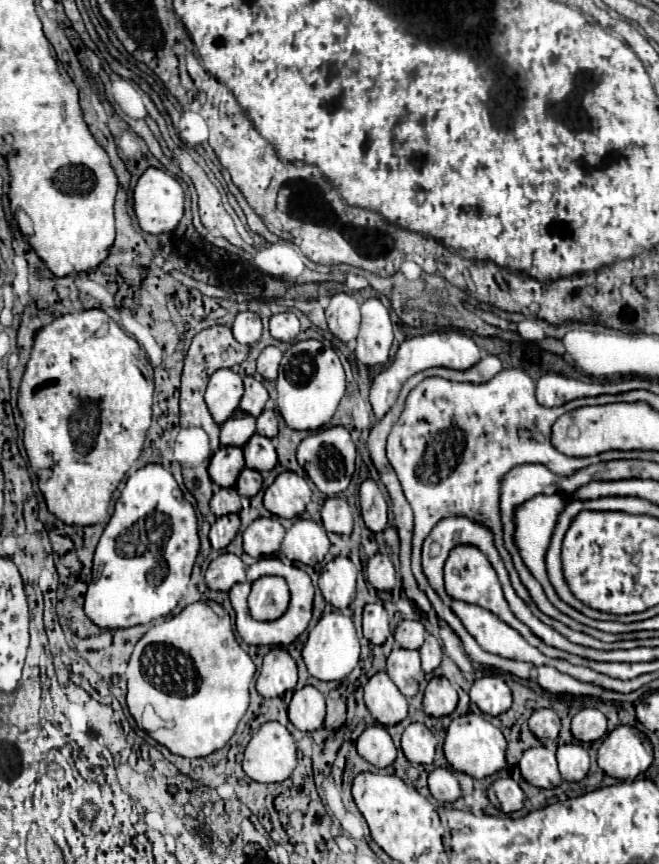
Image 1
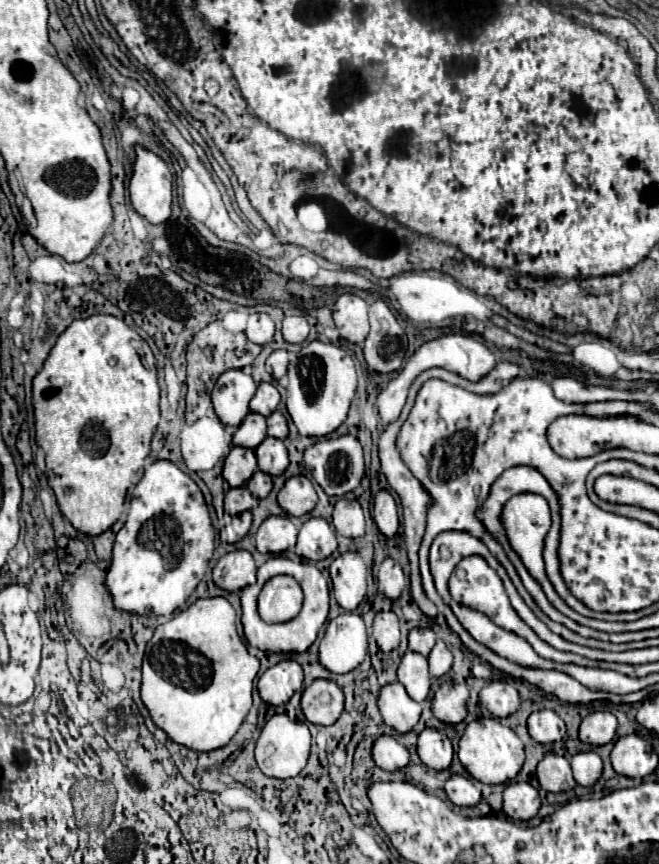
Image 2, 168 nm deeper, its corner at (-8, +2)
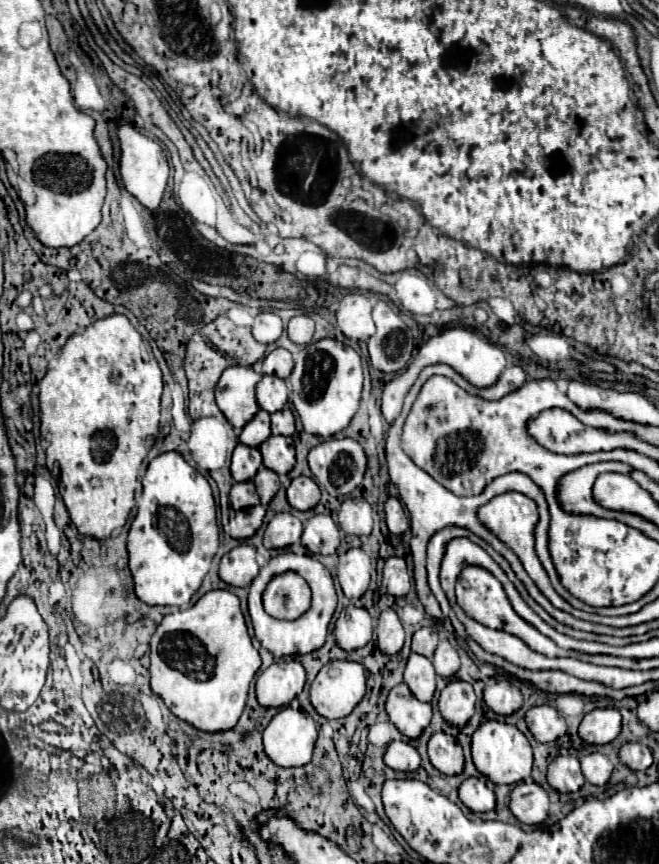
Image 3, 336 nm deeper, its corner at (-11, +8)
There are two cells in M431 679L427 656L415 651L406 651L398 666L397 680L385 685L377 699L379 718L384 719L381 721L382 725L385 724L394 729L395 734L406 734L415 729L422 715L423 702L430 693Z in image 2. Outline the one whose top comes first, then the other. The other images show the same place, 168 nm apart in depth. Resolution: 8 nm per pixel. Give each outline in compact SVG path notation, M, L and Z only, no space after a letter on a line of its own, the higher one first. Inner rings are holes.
M406 651L400 660L396 681L404 685L410 698L423 704L430 693L431 679L427 656Z
M392 682L380 690L377 699L382 725L394 729L395 734L406 734L419 724L423 704L410 698L400 682Z

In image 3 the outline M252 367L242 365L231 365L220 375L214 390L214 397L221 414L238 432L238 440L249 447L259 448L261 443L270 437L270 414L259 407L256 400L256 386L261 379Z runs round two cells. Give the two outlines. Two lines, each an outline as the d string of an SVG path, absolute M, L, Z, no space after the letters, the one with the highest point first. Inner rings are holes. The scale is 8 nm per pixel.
M231 365L220 375L214 397L221 414L236 431L249 423L260 407L256 400L256 386L261 379L252 367Z
M260 408L253 419L238 431L238 440L243 445L259 448L271 434L270 414Z

